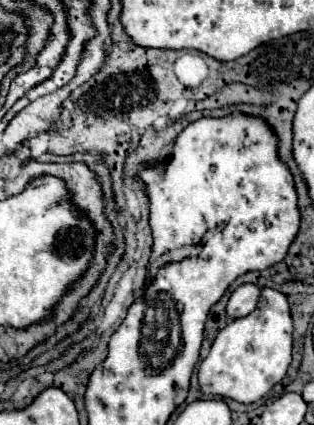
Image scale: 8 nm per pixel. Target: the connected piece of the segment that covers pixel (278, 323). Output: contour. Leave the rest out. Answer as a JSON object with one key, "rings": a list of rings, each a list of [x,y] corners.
{"rings":[[[265,287],[253,313],[233,319],[217,333],[209,355],[199,367],[201,391],[205,395],[229,397],[239,403],[253,403],[285,377],[291,363],[291,349],[293,319],[287,297],[281,291]]]}

